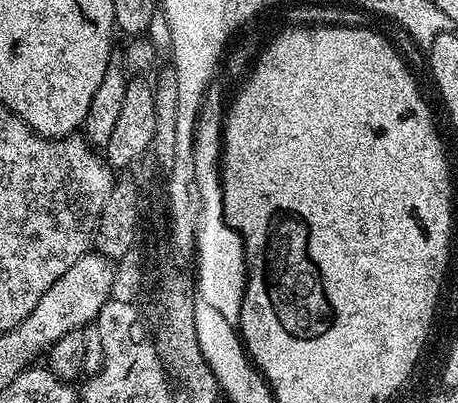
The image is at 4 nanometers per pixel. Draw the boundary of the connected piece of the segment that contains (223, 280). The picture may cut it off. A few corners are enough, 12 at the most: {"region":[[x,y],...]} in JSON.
{"region":[[220,172],[194,183],[195,289],[233,324],[244,299],[243,249],[224,221]]}

